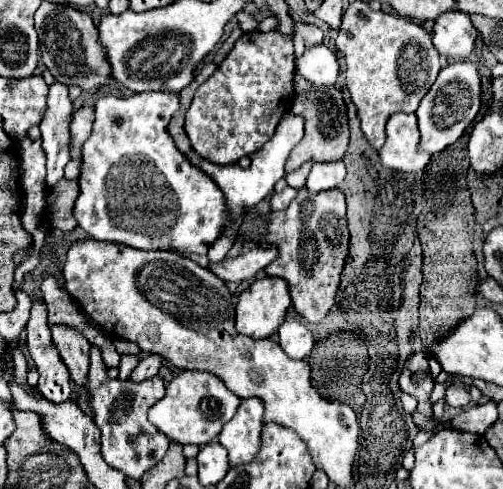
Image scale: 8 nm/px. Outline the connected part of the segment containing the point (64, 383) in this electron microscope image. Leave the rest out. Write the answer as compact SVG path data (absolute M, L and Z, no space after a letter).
M35 301L31 307L31 317L27 323L27 349L37 365L37 389L43 393L43 397L53 403L67 401L71 395L69 371L51 343L51 331L47 327L47 309L43 301Z

